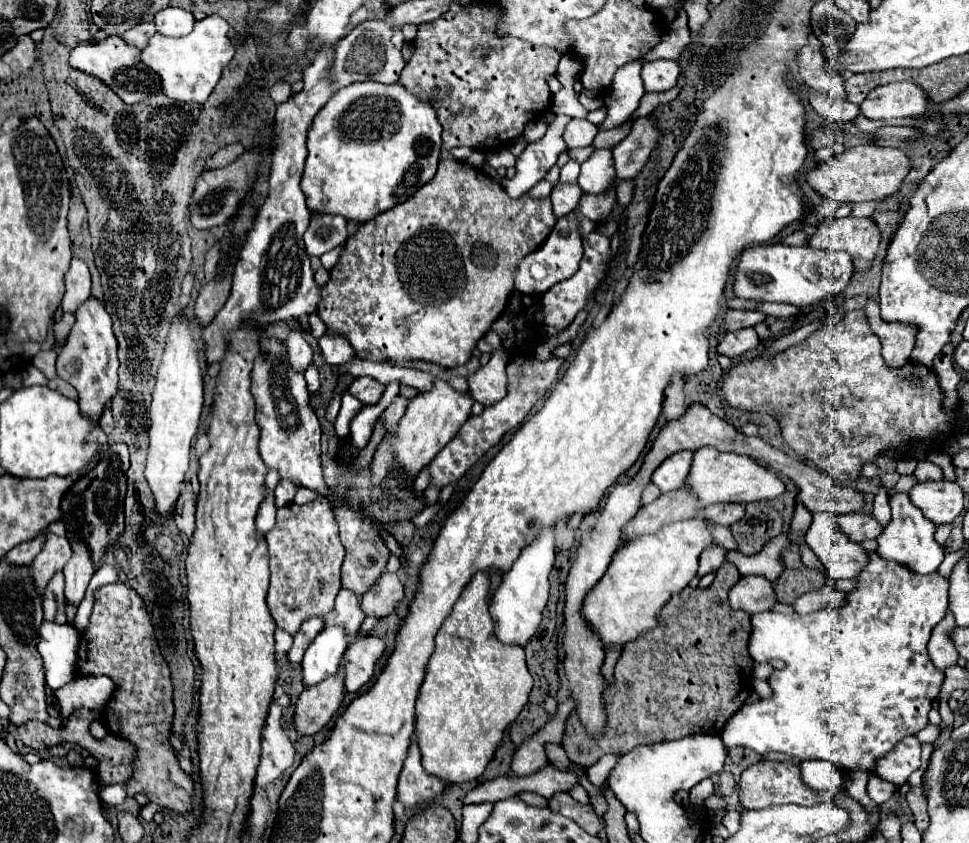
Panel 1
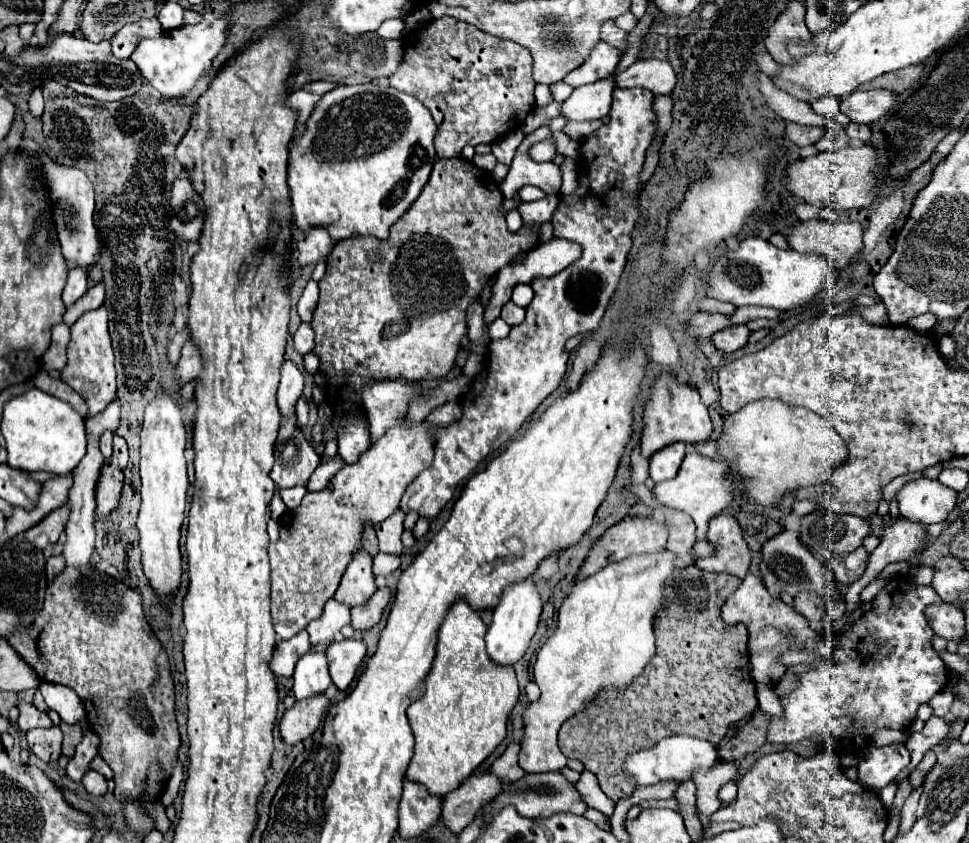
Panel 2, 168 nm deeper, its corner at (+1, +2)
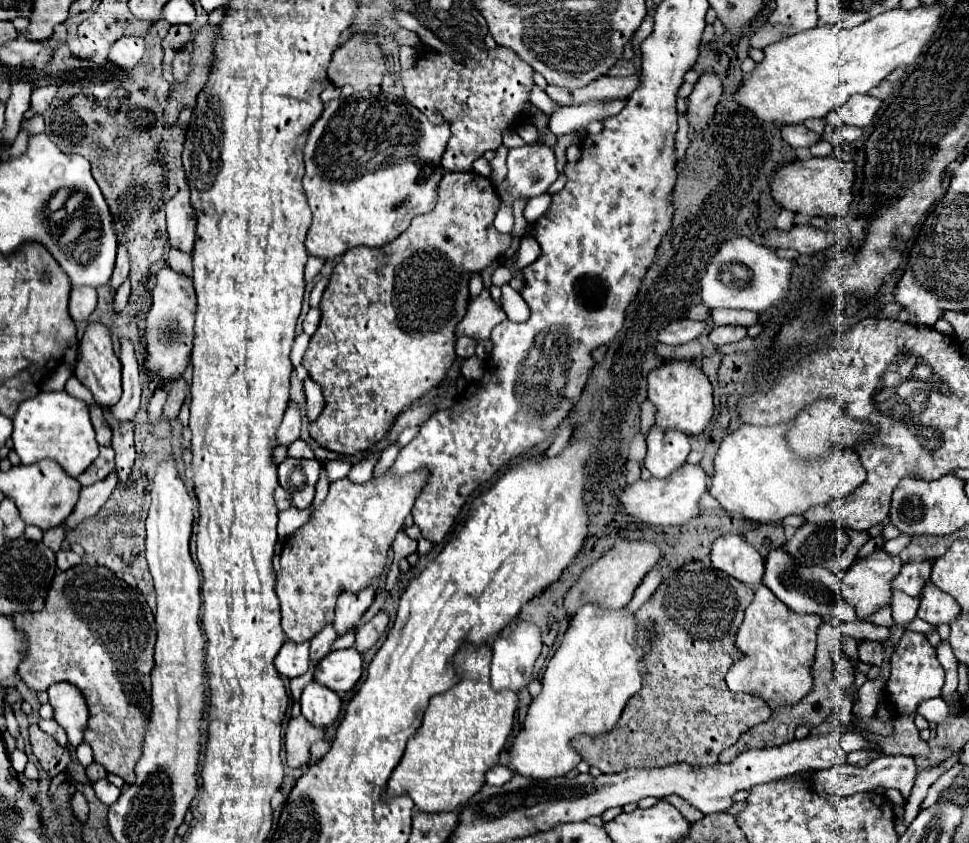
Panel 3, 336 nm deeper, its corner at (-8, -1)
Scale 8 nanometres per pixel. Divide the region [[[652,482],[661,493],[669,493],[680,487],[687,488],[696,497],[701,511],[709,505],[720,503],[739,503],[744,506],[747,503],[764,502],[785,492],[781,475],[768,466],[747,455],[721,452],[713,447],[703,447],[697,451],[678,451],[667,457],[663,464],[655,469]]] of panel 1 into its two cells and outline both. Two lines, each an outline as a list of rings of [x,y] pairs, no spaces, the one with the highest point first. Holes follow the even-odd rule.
[[[703,447],[694,451],[693,462],[691,462],[684,488],[696,497],[701,511],[709,505],[720,503],[739,503],[744,506],[747,503],[764,502],[775,499],[785,492],[781,475],[768,466],[760,464],[747,455],[721,452],[713,447]]]
[[[678,451],[667,457],[663,464],[655,469],[652,475],[652,482],[661,493],[669,493],[684,487],[687,474],[691,469],[694,451]]]

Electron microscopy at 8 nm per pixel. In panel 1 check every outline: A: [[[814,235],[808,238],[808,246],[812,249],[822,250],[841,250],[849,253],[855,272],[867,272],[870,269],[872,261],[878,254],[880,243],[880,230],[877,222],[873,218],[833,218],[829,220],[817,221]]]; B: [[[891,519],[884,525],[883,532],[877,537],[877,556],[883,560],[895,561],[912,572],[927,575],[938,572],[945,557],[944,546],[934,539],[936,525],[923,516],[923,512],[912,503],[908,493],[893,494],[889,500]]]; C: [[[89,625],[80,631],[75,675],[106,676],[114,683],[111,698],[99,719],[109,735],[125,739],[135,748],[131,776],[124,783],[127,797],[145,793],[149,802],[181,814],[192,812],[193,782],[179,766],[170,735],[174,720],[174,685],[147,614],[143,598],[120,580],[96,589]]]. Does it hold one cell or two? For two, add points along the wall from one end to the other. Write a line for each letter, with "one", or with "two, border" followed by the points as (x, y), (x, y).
A: one
B: one
C: one

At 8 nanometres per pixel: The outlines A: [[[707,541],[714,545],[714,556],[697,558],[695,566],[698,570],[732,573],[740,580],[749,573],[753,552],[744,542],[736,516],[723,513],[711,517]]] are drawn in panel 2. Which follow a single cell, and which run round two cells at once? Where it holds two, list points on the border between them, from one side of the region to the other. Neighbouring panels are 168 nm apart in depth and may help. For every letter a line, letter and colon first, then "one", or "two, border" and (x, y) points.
A: one

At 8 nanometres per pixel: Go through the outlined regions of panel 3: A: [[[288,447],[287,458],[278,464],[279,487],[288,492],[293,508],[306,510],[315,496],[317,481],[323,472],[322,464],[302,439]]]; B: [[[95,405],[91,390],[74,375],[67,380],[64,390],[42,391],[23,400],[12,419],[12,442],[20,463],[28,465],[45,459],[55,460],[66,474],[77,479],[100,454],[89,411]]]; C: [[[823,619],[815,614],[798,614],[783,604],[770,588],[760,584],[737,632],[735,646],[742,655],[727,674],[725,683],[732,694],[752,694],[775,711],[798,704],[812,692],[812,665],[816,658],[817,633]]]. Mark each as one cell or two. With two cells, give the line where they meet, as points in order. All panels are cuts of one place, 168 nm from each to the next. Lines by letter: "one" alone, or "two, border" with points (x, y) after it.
A: two, border (287, 457), (301, 458), (314, 459)
B: two, border (64, 390), (70, 395), (81, 399), (89, 407)
C: one

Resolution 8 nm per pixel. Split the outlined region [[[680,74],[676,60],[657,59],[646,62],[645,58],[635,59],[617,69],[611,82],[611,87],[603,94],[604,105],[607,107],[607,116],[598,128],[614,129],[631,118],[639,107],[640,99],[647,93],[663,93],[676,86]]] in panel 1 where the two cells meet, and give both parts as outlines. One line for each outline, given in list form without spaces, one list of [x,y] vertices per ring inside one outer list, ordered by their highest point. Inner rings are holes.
[[[645,58],[635,59],[617,69],[611,87],[603,94],[607,116],[598,128],[614,129],[631,118],[646,93],[640,77]]]
[[[657,59],[642,65],[640,77],[647,93],[663,93],[676,86],[679,74],[676,60]]]

